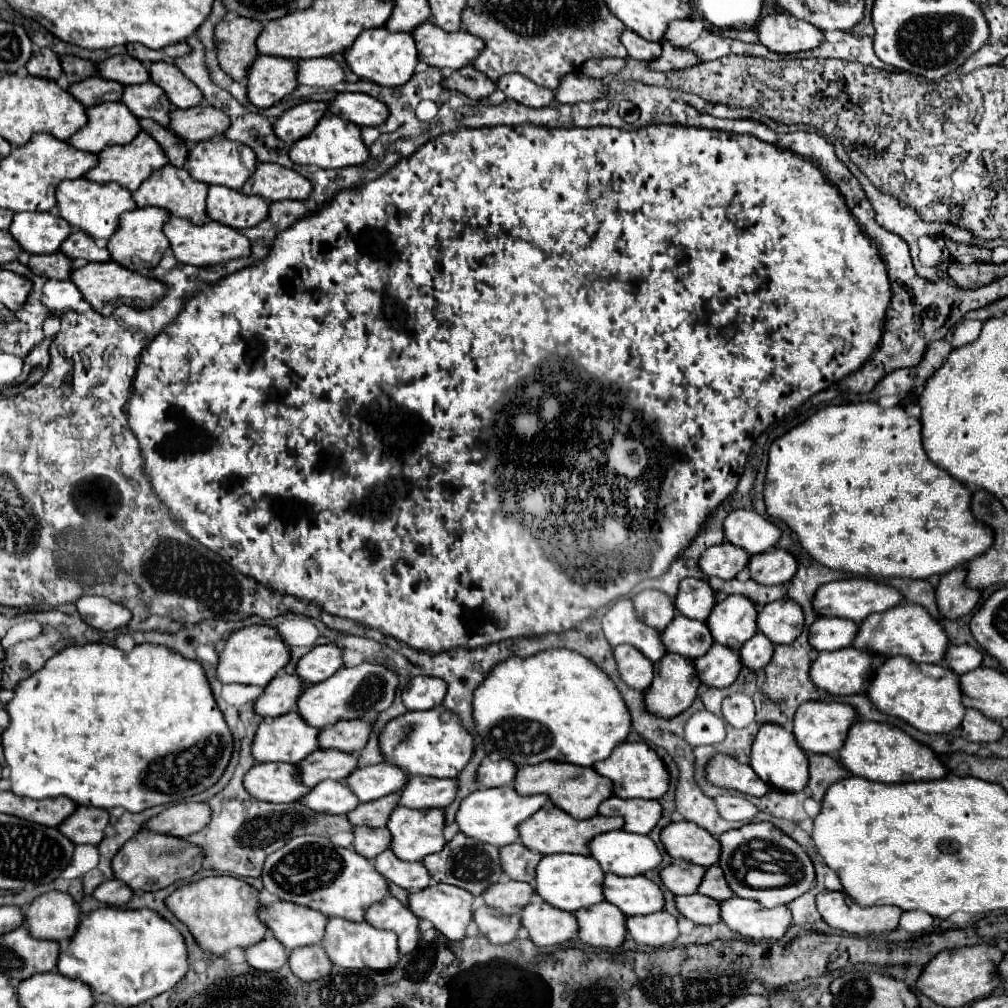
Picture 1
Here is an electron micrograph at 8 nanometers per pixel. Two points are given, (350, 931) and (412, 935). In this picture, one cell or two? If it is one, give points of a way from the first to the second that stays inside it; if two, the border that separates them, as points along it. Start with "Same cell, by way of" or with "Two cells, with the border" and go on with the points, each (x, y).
Two cells, with the border (365, 921), (368, 922), (368, 924), (374, 926), (374, 928), (379, 928), (380, 930), (393, 930), (398, 937), (398, 946), (401, 955)

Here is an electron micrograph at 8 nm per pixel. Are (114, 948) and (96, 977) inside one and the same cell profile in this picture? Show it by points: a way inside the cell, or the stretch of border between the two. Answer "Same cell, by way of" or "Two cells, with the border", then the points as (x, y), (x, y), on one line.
Same cell, by way of (103, 960)

